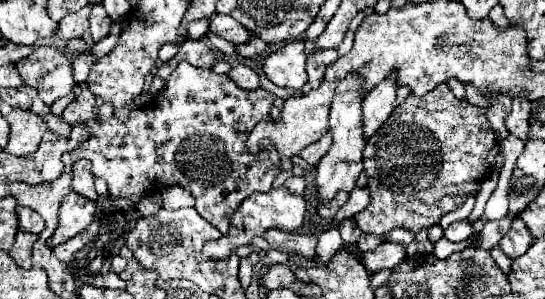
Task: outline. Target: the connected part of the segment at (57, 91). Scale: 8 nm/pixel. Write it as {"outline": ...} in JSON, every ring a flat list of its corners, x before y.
{"outline":[[72,39,64,51,58,51,56,47,40,47,30,57,20,59,16,69,24,79,24,85,38,89,40,99,46,105,52,105,58,97,70,95,74,87,68,51,84,47,86,43,80,39]]}

